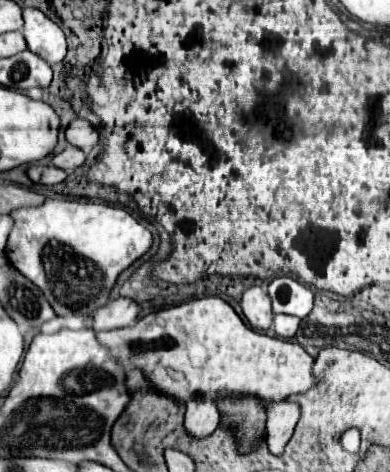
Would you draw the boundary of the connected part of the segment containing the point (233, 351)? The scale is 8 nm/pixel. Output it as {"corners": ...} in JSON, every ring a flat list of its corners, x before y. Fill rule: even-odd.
{"corners":[[208,295,202,298,194,298,194,301,182,303,178,307,162,309,156,313,150,313,142,317,134,327,122,327,112,331,98,331,96,339,102,347,106,347,116,363,122,369,138,369,144,373,144,377,164,395,174,395,182,401,186,401,186,413,184,413,184,429,192,437,206,437,218,427,218,407,210,401,220,389,228,391,242,391,242,393,256,393,256,396,264,400,266,409,266,443,272,455,282,455,286,443,290,441,294,427,300,418,300,407,294,401,288,401,288,397,304,393,318,385,318,377,312,373,314,359,298,345,290,343,278,337,268,337,264,333,258,333,242,323,242,319,236,315,236,311,217,295],[202,391,208,401,194,401,192,393]]}

